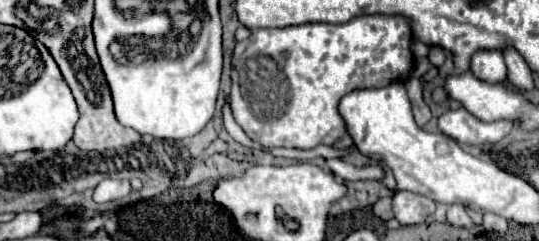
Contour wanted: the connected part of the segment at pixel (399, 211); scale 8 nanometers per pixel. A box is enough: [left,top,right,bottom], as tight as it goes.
[393,191,435,225]

